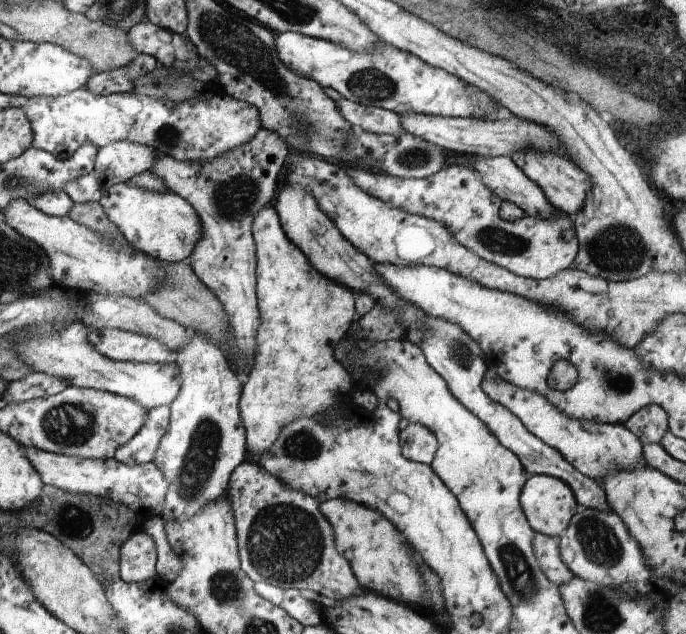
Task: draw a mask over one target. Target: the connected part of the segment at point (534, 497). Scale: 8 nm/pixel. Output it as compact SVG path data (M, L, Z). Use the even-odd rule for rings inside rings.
M534 474L529 481L526 481L520 501L522 510L529 517L530 526L533 526L536 532L552 538L560 538L561 534L569 528L569 522L579 507L577 497L569 483L544 474Z

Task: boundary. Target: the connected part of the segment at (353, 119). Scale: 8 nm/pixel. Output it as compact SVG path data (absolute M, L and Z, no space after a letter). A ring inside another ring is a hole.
M347 98L335 101L338 112L347 120L352 128L374 132L374 134L404 134L400 116L395 112L380 107L366 106Z

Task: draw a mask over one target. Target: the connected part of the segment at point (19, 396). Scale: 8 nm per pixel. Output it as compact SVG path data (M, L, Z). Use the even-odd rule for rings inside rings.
M33 372L24 378L10 382L10 388L6 390L6 396L2 399L9 402L26 402L54 396L68 387L70 384L64 378L50 376L44 372Z

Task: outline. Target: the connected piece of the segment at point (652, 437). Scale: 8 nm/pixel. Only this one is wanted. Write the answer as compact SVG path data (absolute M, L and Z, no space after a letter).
M646 405L623 425L633 431L643 444L660 444L669 431L669 416L661 406Z

